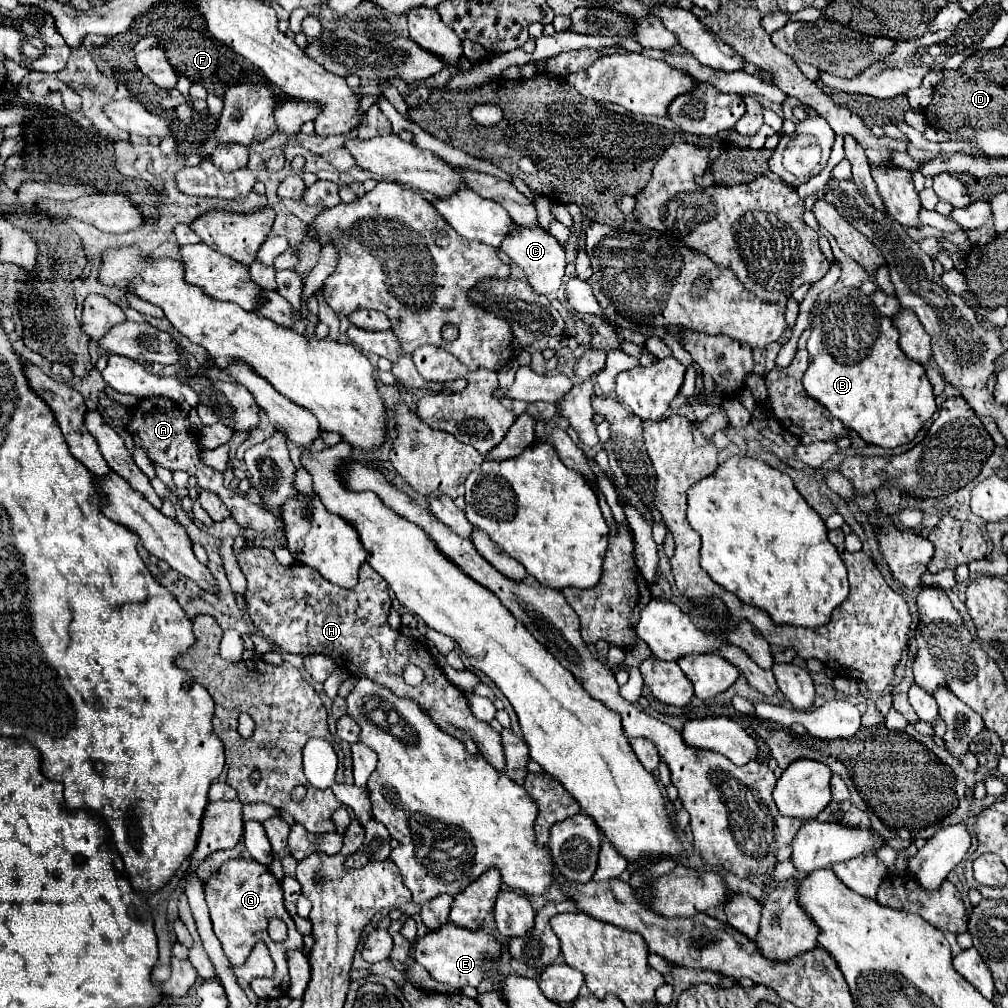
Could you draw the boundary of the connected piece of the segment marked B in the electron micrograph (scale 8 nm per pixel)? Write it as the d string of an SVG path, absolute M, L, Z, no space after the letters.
M858 288L830 292L830 296L818 302L812 310L812 334L808 338L810 366L804 374L804 390L810 398L826 406L848 430L854 430L864 442L880 448L908 444L920 432L922 424L936 412L932 384L926 378L924 368L900 350L898 338L900 334L890 318L878 314L870 298Z

